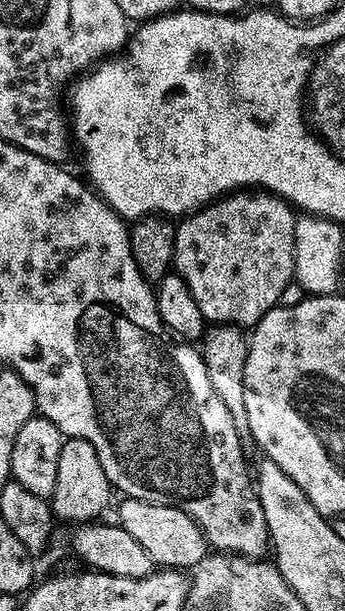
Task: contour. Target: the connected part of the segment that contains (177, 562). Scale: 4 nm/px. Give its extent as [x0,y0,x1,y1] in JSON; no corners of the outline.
[116,498,208,570]

